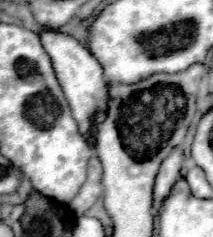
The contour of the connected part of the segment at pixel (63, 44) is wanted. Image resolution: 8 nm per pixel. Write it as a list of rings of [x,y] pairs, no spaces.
[[[42,29],[40,31],[40,41],[42,41],[42,47],[46,49],[46,53],[52,59],[56,79],[58,79],[58,83],[60,83],[66,99],[68,99],[72,115],[74,115],[82,135],[92,145],[94,141],[90,137],[90,117],[98,115],[98,121],[102,121],[104,115],[106,115],[106,107],[108,107],[108,83],[106,83],[106,79],[102,75],[102,67],[80,41],[76,41],[74,37],[66,35],[62,31]]]

